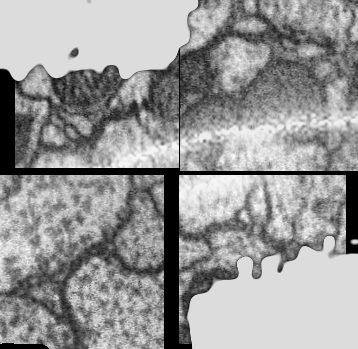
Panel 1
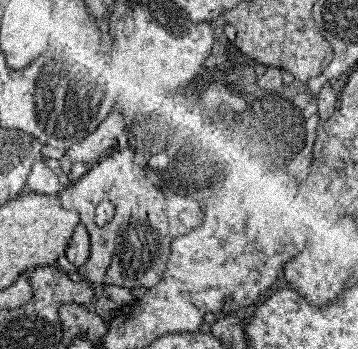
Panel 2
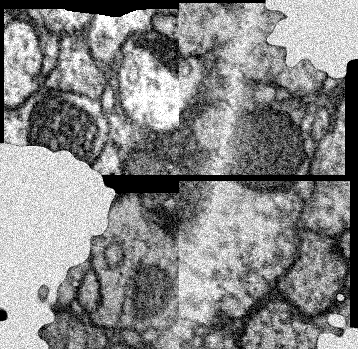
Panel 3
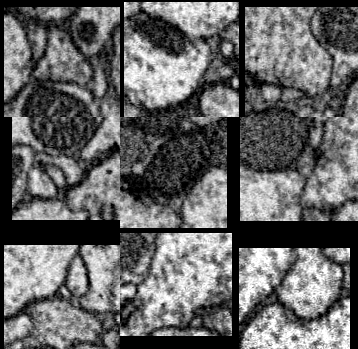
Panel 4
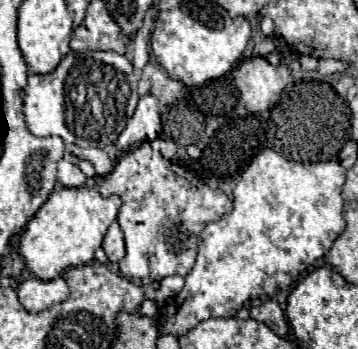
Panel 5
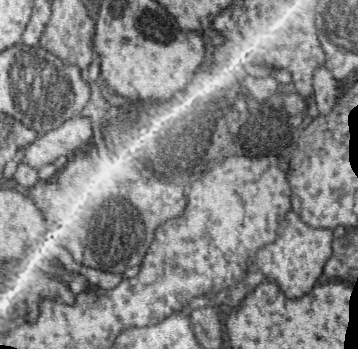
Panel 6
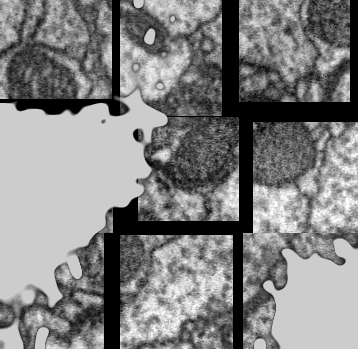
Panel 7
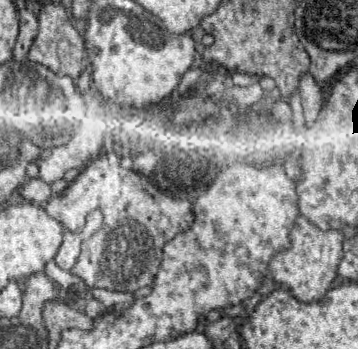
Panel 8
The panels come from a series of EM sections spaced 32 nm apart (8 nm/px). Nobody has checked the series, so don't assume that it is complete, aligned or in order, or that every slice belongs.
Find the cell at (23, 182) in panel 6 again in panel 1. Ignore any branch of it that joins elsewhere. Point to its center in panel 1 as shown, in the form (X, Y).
(53, 137)

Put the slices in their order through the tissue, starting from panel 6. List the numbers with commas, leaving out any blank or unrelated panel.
6, 8, 7, 2, 3, 4, 5, 1

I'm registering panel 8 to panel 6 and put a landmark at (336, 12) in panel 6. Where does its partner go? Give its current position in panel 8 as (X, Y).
(315, 13)

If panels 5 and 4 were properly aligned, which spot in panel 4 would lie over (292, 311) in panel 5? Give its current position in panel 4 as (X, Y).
(243, 348)

